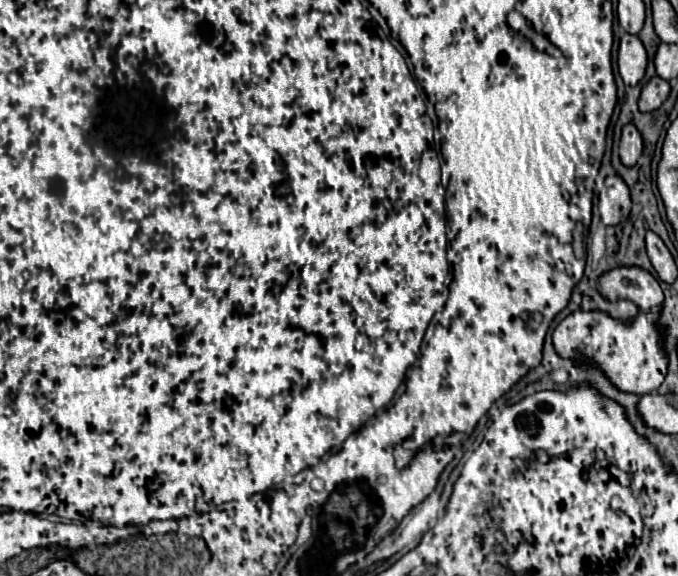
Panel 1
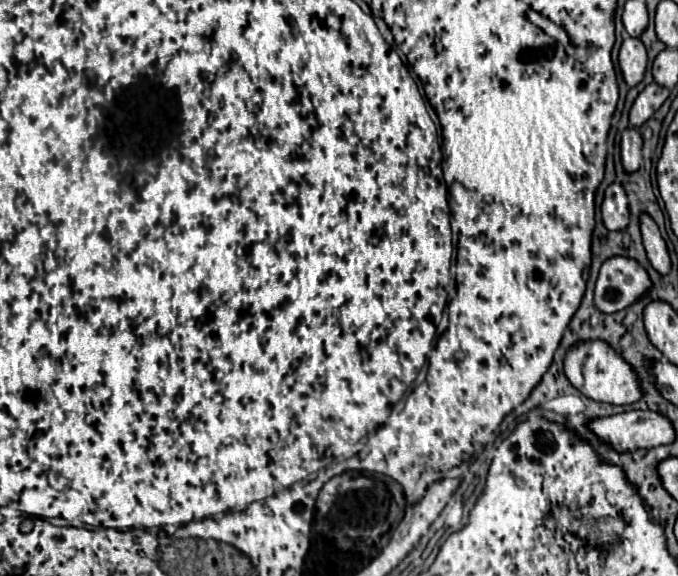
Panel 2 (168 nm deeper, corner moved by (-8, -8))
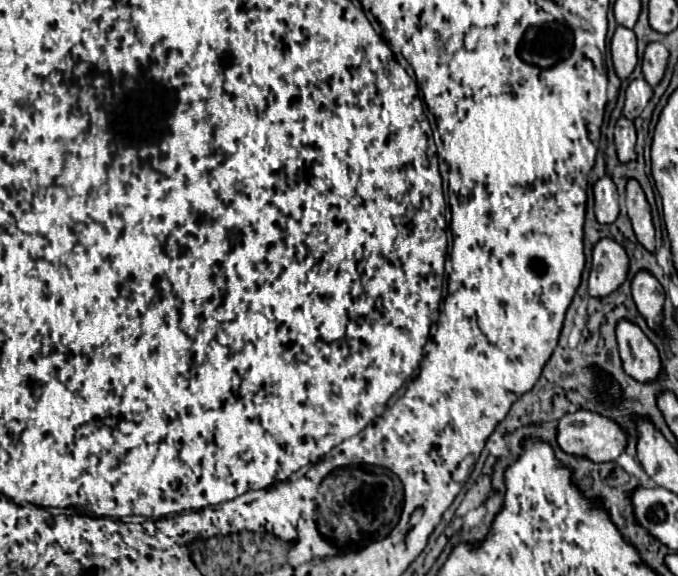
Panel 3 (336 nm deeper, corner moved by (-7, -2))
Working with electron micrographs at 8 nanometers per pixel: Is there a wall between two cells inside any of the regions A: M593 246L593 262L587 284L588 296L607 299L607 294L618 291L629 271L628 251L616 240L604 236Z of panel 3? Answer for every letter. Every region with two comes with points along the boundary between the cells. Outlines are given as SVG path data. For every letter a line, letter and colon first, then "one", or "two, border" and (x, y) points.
A: one

